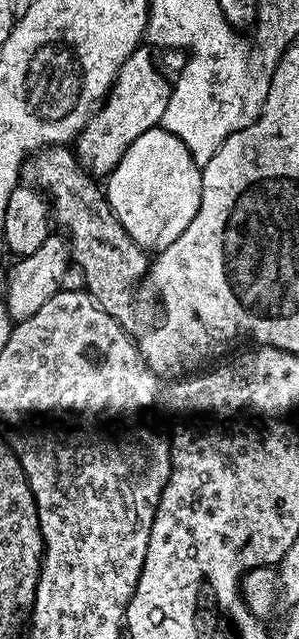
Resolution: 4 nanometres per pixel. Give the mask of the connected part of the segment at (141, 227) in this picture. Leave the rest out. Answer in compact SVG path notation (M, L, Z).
M161 125L148 129L136 137L132 145L117 163L114 171L107 176L104 194L125 232L147 253L163 251L180 237L196 217L203 195L202 170L191 151L175 134L168 133Z

